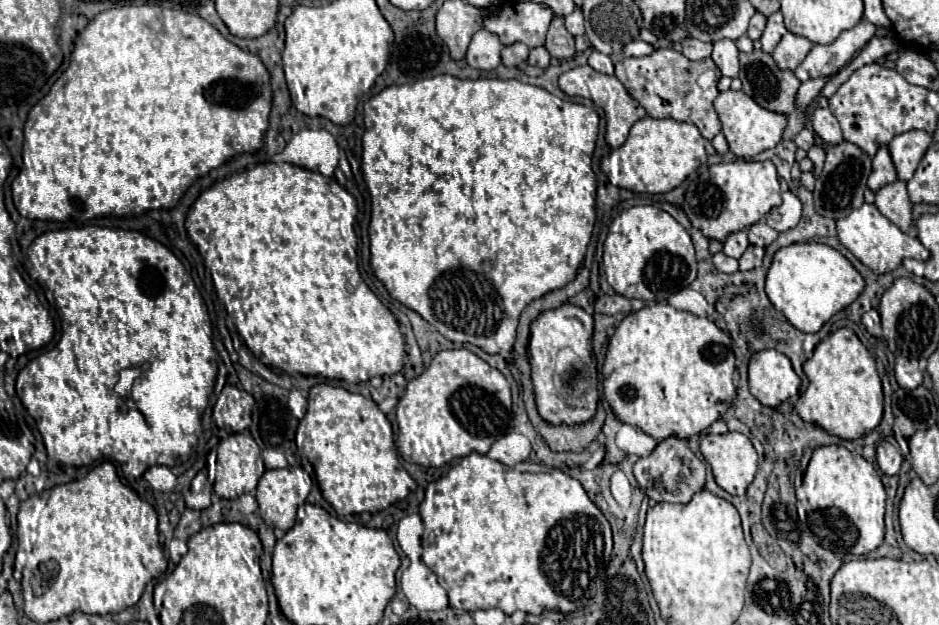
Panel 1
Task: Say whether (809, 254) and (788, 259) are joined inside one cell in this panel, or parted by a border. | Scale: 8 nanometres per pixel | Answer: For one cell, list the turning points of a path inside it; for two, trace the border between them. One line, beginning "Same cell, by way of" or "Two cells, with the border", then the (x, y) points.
Same cell, by way of (799, 260)

